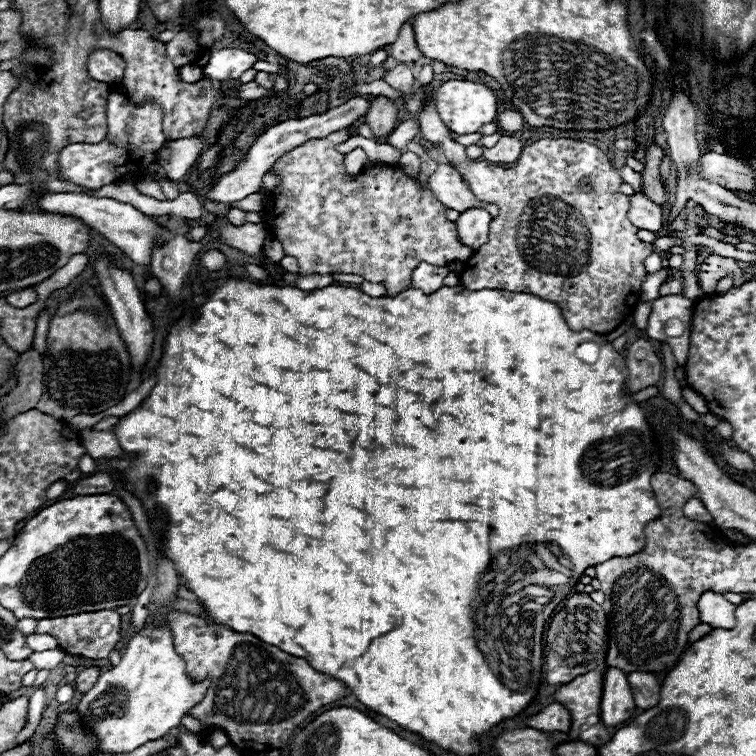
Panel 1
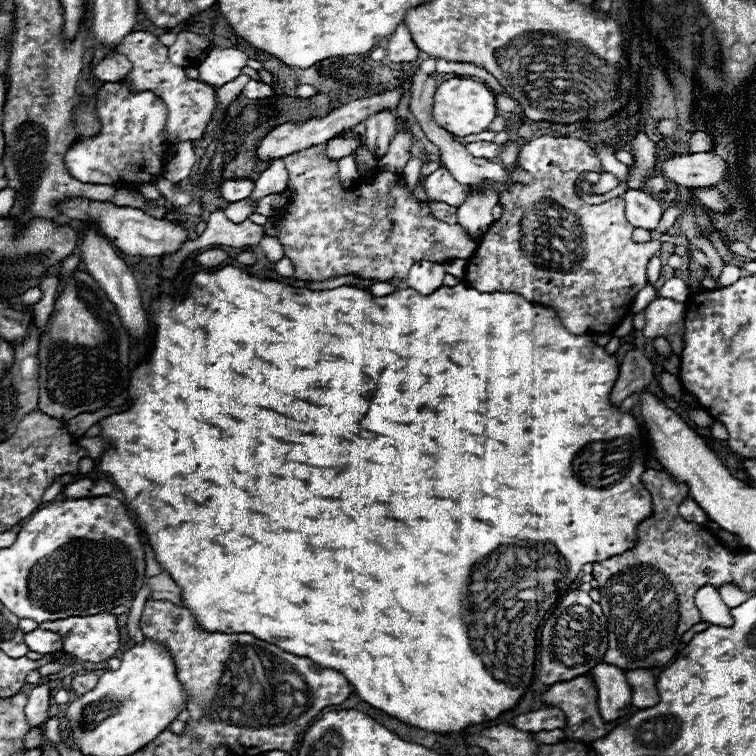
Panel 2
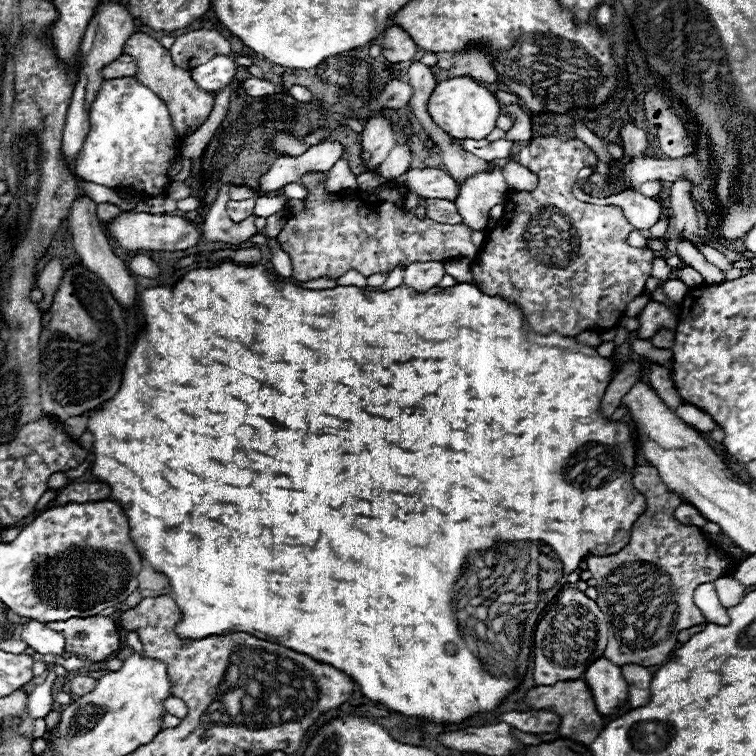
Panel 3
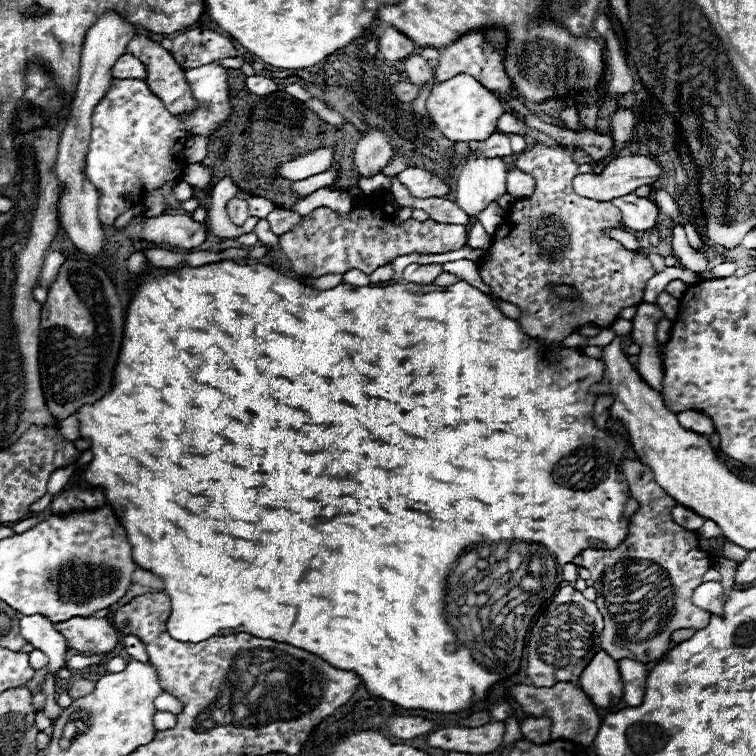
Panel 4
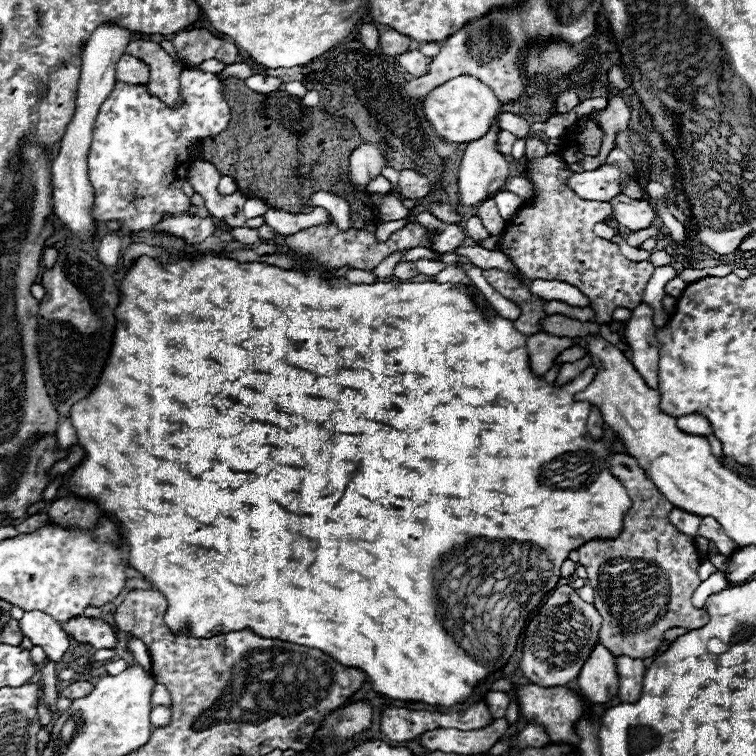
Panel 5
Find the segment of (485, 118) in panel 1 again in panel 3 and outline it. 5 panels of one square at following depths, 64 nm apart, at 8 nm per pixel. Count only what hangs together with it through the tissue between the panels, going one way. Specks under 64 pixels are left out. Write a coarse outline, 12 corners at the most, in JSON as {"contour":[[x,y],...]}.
{"contour":[[470,76],[442,80],[428,112],[448,136],[482,140],[496,96]]}

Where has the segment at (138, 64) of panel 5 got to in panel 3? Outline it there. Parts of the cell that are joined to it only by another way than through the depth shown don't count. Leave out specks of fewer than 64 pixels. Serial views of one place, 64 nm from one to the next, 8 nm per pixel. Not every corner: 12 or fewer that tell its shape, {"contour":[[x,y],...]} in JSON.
{"contour":[[122,54],[104,68],[104,78],[126,78],[138,74],[132,56]]}

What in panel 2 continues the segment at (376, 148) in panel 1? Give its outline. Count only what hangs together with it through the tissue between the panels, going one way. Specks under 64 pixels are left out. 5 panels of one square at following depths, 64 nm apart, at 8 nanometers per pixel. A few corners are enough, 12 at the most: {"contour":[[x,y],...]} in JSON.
{"contour":[[334,138],[326,144],[330,160],[352,154],[360,142]]}

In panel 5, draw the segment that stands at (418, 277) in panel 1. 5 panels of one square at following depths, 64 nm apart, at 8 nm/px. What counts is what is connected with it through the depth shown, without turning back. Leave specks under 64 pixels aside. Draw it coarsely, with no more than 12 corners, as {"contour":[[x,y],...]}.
{"contour":[[398,262],[394,276],[408,280],[418,274],[414,262]]}

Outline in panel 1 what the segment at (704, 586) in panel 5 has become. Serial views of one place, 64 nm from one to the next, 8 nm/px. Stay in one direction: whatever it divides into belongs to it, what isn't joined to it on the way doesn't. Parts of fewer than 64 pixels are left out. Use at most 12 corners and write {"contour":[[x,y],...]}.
{"contour":[[706,590],[700,620],[712,628],[734,626],[734,604]]}

